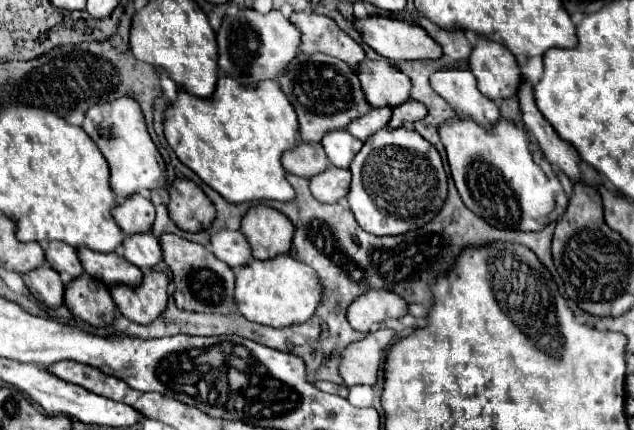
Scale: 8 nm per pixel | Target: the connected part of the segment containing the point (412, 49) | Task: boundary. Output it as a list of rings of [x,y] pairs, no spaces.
[[[367,16],[355,22],[355,28],[361,32],[363,42],[369,44],[377,54],[387,58],[389,62],[399,60],[437,60],[443,56],[441,46],[417,24],[389,18],[389,16]]]

